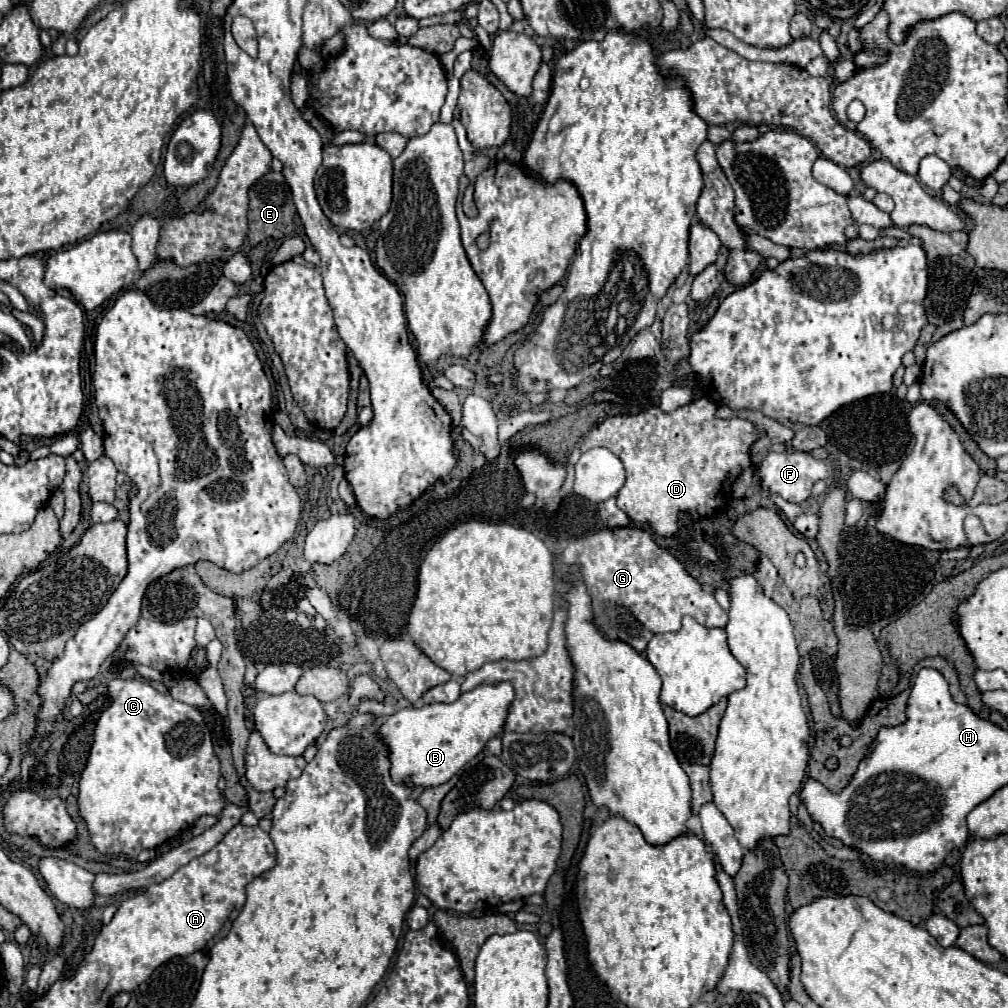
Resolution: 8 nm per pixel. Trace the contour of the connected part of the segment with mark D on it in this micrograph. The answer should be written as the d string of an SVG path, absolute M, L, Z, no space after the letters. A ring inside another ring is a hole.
M708 397L692 401L676 409L674 413L662 413L658 407L646 409L638 415L616 415L606 419L602 425L592 429L584 441L582 451L590 447L606 447L614 455L620 457L626 469L626 483L618 491L618 507L636 523L648 523L660 537L672 537L678 531L678 519L682 513L692 513L694 521L698 517L714 515L714 511L726 505L728 493L736 477L750 467L750 447L756 443L764 433L758 433L756 427L746 419L718 419L716 417L716 403ZM730 475L730 489L724 485L726 477Z

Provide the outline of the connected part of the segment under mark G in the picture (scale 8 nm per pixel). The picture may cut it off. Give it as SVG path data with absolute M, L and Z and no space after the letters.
M638 527L602 529L586 539L574 539L564 547L560 561L580 567L578 575L592 597L592 623L604 639L624 641L638 653L644 653L656 633L678 631L684 615L694 617L708 629L728 623L728 613L716 603L714 595L706 595L700 583L688 575L686 565L676 559L676 549L660 549Z

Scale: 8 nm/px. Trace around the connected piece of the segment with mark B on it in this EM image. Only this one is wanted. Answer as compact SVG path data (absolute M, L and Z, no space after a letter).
M510 683L478 685L476 689L462 693L454 703L408 707L388 715L378 729L378 737L388 747L392 781L404 783L404 779L410 779L414 787L424 789L446 783L484 749L488 739L504 731L512 699L514 689Z

